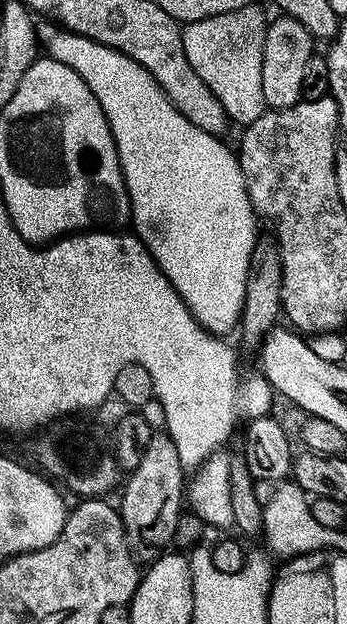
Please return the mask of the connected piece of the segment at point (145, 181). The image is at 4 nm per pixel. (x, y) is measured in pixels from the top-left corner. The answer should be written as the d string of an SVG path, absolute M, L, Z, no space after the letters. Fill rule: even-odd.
M42 19L37 22L39 46L49 56L56 58L60 63L65 63L68 67L72 67L72 71L76 71L76 75L80 75L80 79L84 79L84 83L88 83L88 91L92 91L92 95L96 95L96 99L100 103L100 107L104 111L104 115L108 119L108 127L114 136L116 143L116 151L120 159L120 167L124 175L124 183L126 190L130 196L130 221L132 222L133 232L136 234L142 246L152 255L152 259L160 267L160 271L164 271L164 275L168 279L168 283L180 295L182 302L192 311L192 315L200 322L208 332L215 335L226 335L230 328L239 324L242 316L242 304L244 303L244 295L246 294L246 280L250 274L250 257L254 253L254 242L256 240L256 232L254 233L254 221L256 222L256 214L254 208L250 206L248 199L248 191L244 183L244 177L240 171L240 165L235 150L225 145L222 137L213 137L208 131L204 131L200 127L196 127L196 123L184 116L175 105L170 102L168 95L156 83L156 79L152 79L152 75L144 67L140 67L140 63L136 63L136 59L132 59L128 55L124 55L120 51L116 51L112 47L108 47L104 43L96 43L92 39L88 39L84 35L74 33L71 29L66 29L57 21Z

